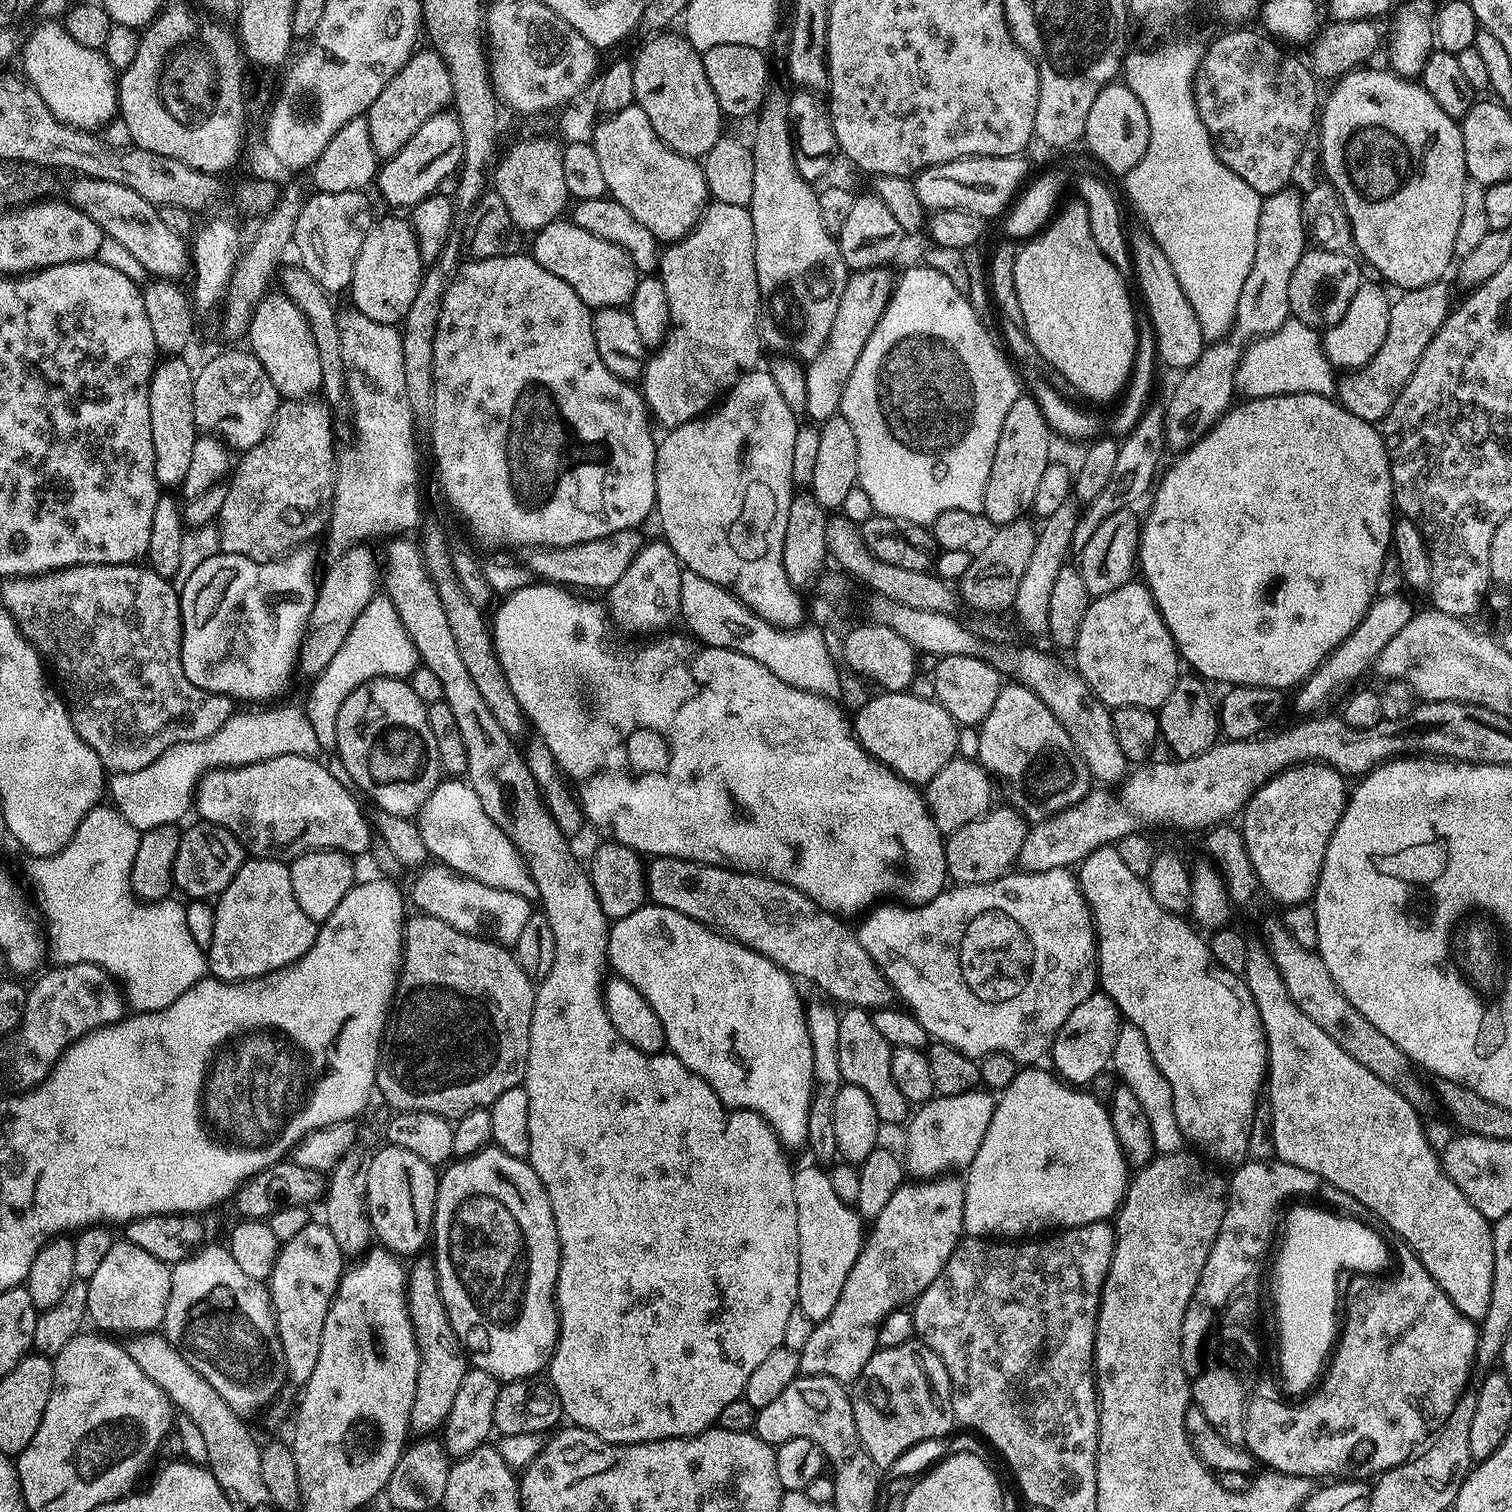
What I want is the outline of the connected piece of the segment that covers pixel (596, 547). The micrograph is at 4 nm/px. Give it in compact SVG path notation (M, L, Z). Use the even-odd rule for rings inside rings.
M636 530L615 532L604 540L591 540L574 546L546 548L536 546L526 561L526 568L537 581L555 584L569 590L588 590L584 588L601 588L607 590L626 574L626 566L634 562L642 547L641 533Z

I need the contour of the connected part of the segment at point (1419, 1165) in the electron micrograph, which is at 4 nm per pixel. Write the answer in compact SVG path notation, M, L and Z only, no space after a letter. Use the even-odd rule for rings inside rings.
M1263 943L1251 945L1242 979L1246 982L1252 997L1256 999L1258 1014L1262 1018L1262 1030L1268 1043L1266 1099L1272 1104L1275 1159L1281 1160L1283 1164L1298 1166L1302 1170L1310 1170L1310 1174L1318 1174L1321 1182L1332 1184L1338 1190L1350 1194L1350 1198L1354 1198L1361 1209L1363 1207L1369 1208L1390 1231L1400 1235L1399 1239L1408 1245L1411 1252L1422 1262L1422 1266L1426 1266L1430 1278L1434 1278L1434 1282L1444 1291L1446 1298L1450 1298L1450 1302L1454 1302L1454 1306L1464 1317L1473 1322L1479 1322L1482 1318L1486 1318L1486 1309L1490 1306L1490 1286L1494 1282L1492 1224L1478 1210L1474 1210L1474 1206L1468 1201L1466 1194L1462 1194L1462 1190L1458 1190L1458 1186L1454 1186L1452 1179L1444 1173L1441 1153L1436 1152L1430 1146L1424 1133L1425 1121L1422 1119L1421 1113L1417 1112L1414 1106L1410 1106L1410 1102L1406 1102L1406 1098L1402 1098L1402 1094L1398 1094L1398 1090L1386 1086L1386 1082L1382 1082L1382 1078L1370 1074L1370 1070L1366 1070L1366 1066L1354 1062L1354 1058L1350 1058L1350 1054L1346 1054L1346 1050L1342 1050L1342 1046L1338 1046L1338 1042L1334 1042L1334 1038L1330 1038L1330 1034L1325 1034L1315 1022L1310 1022L1310 1018L1306 1018L1306 1014L1302 1014L1302 1010L1298 1010L1298 1006L1294 1006L1294 998L1290 998L1290 994L1286 990L1286 982L1282 982L1282 974L1278 974L1278 968L1274 966L1274 962Z

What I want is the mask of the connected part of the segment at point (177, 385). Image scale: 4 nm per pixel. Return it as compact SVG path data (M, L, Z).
M164 358L157 363L150 381L150 438L154 442L154 468L158 482L183 485L194 442L198 438L194 422L194 368L184 358Z

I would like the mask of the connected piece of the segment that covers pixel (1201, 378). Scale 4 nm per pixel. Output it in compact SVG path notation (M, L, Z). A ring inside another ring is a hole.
M1285 190L1273 196L1263 197L1258 214L1258 242L1254 246L1254 262L1250 266L1250 274L1246 274L1246 282L1242 282L1242 294L1238 294L1236 319L1232 321L1230 331L1223 338L1209 343L1205 347L1196 364L1183 371L1172 392L1172 397L1166 400L1166 438L1169 449L1183 450L1194 442L1201 440L1215 426L1224 413L1233 407L1232 395L1237 395L1236 373L1239 372L1244 356L1244 344L1251 345L1267 336L1275 334L1284 324L1289 323L1290 310L1290 274L1294 274L1294 266L1302 258L1306 250L1306 233L1301 220L1302 198L1294 198L1294 190Z

